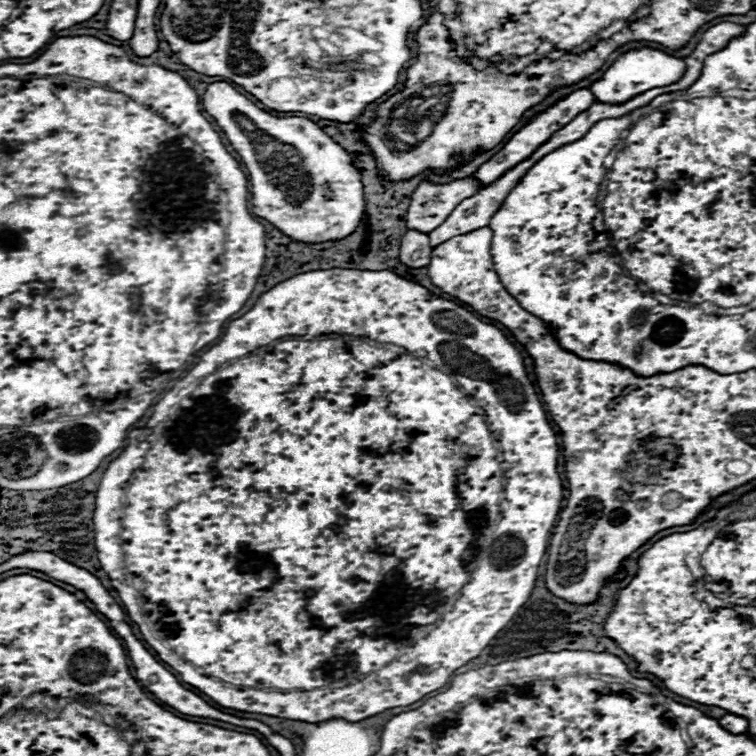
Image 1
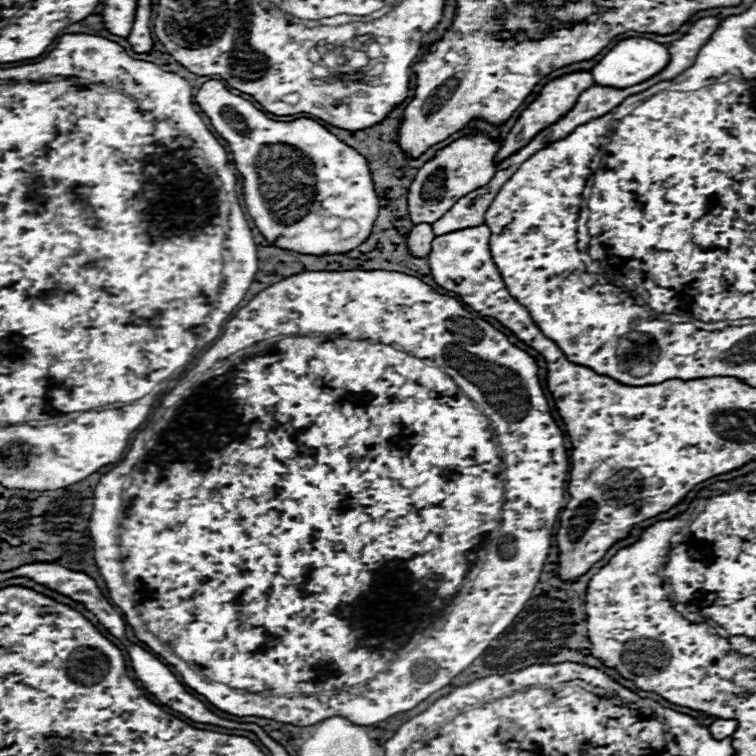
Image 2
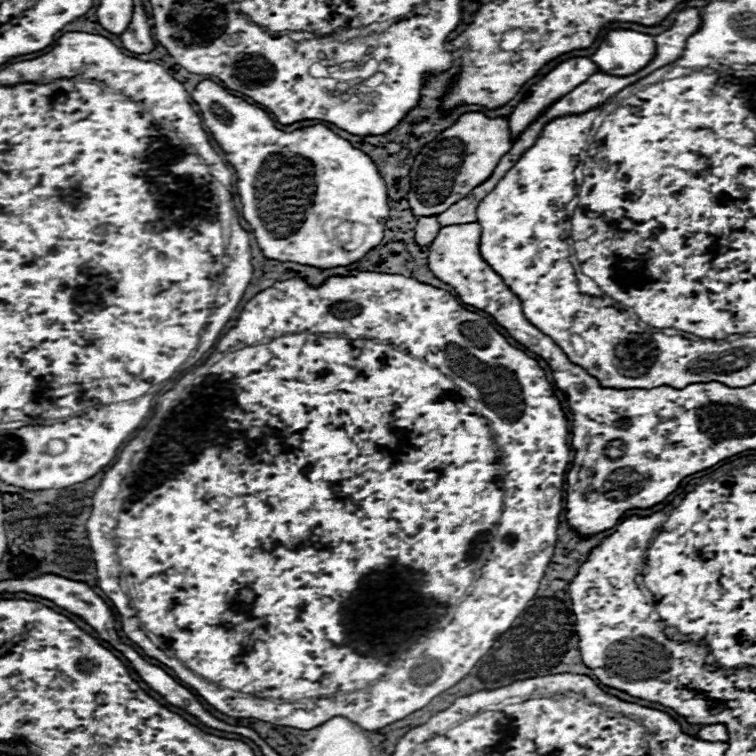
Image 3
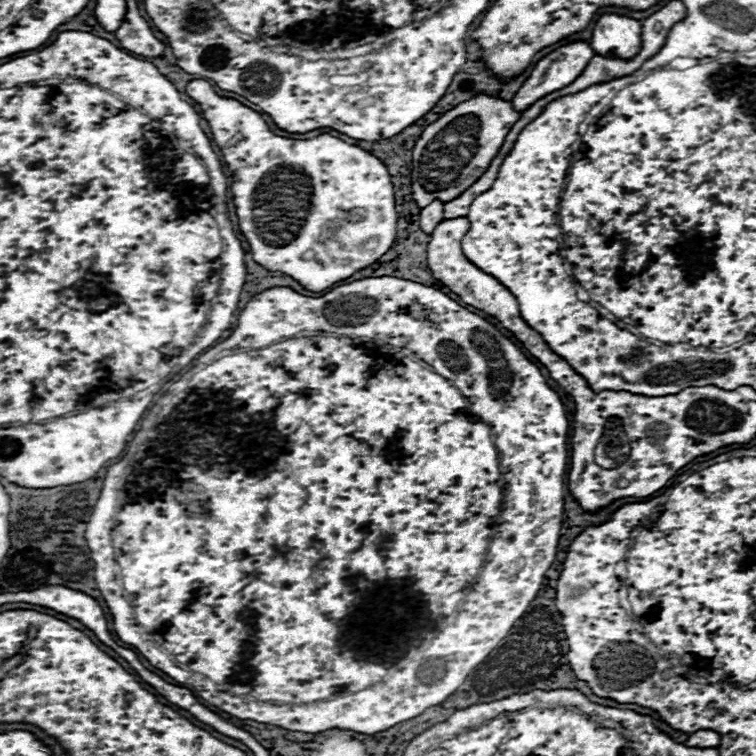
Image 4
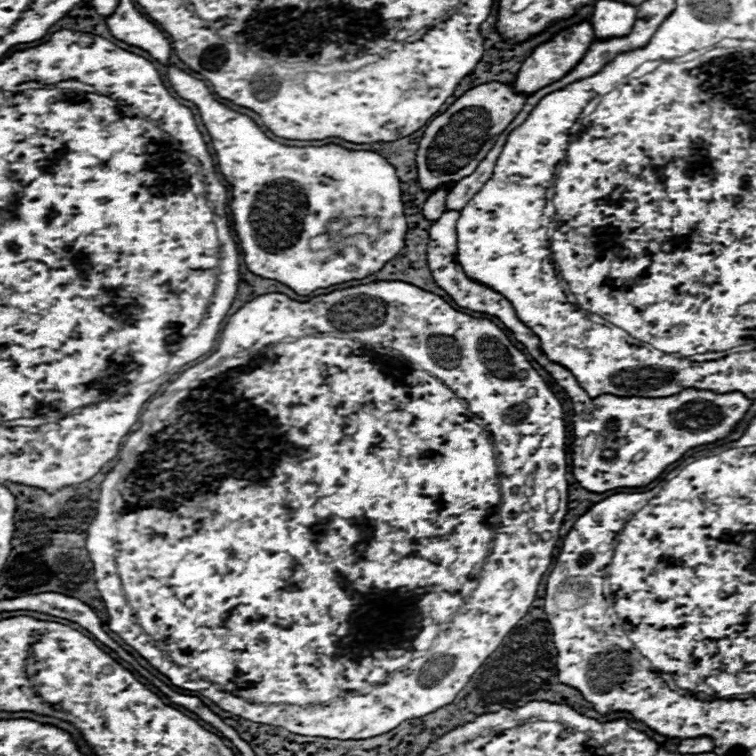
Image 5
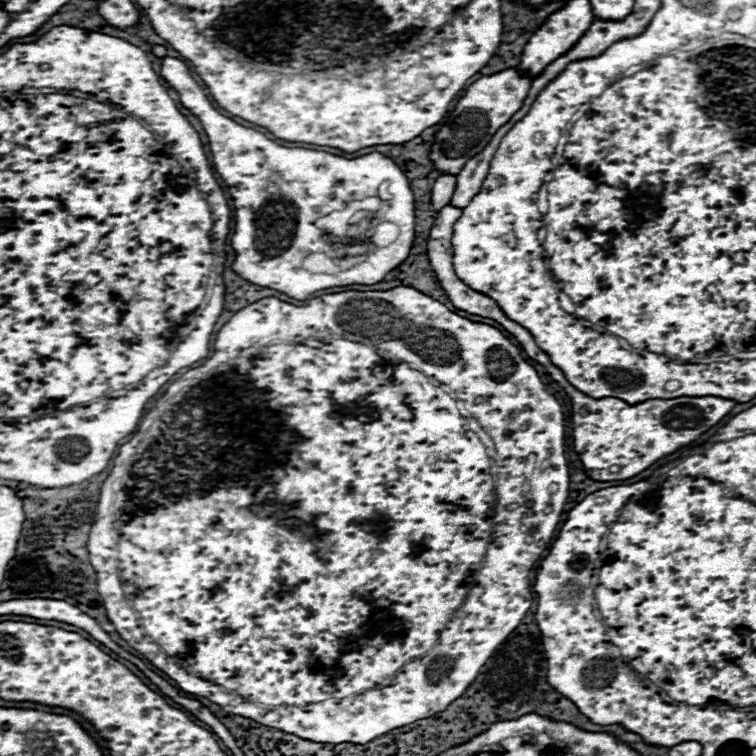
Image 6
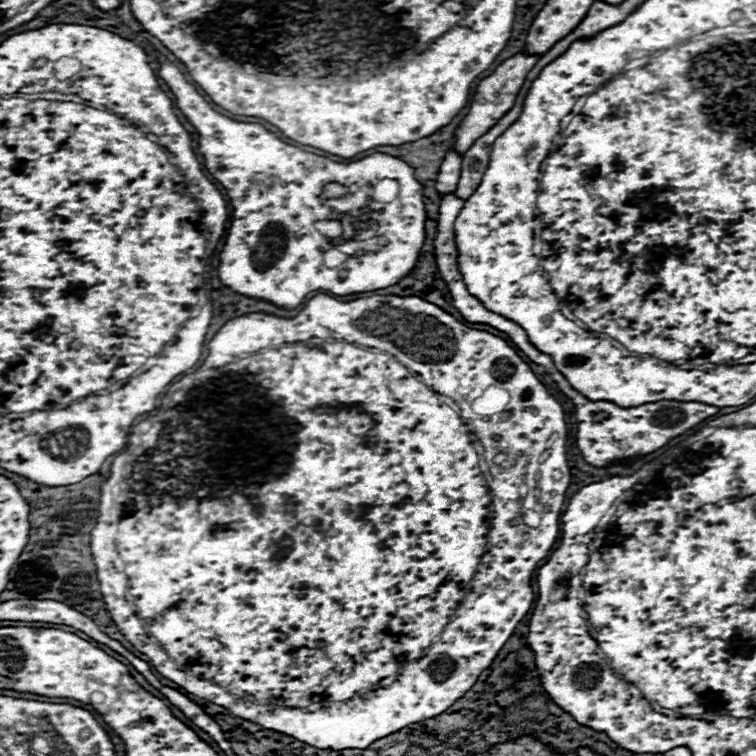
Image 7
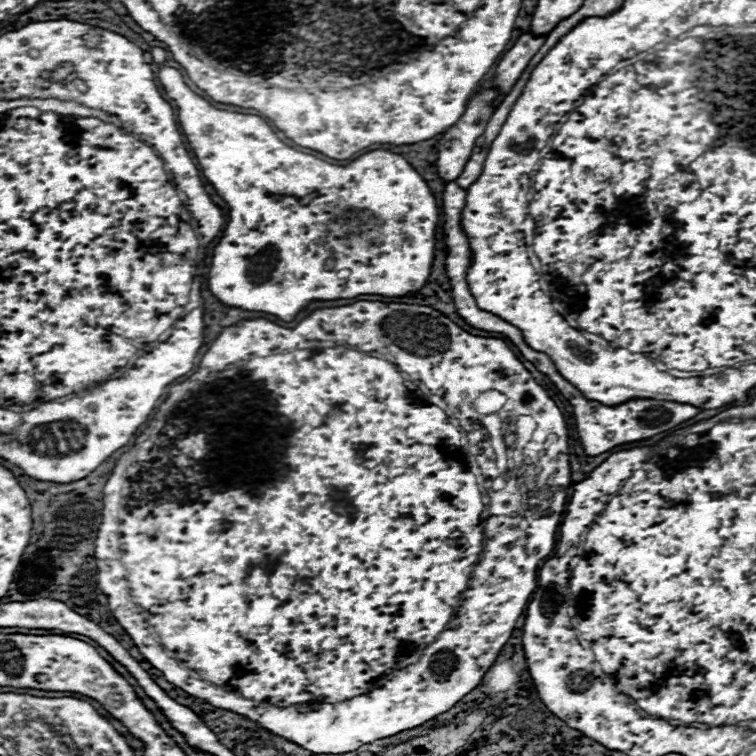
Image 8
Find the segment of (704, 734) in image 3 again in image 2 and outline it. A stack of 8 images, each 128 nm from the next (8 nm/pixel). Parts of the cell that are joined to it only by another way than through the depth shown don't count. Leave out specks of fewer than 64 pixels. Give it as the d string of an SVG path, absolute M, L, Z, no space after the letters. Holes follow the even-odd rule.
M714 720L710 726L708 726L712 738L716 740L722 740L722 738L728 738L734 734L736 730L736 720Z

